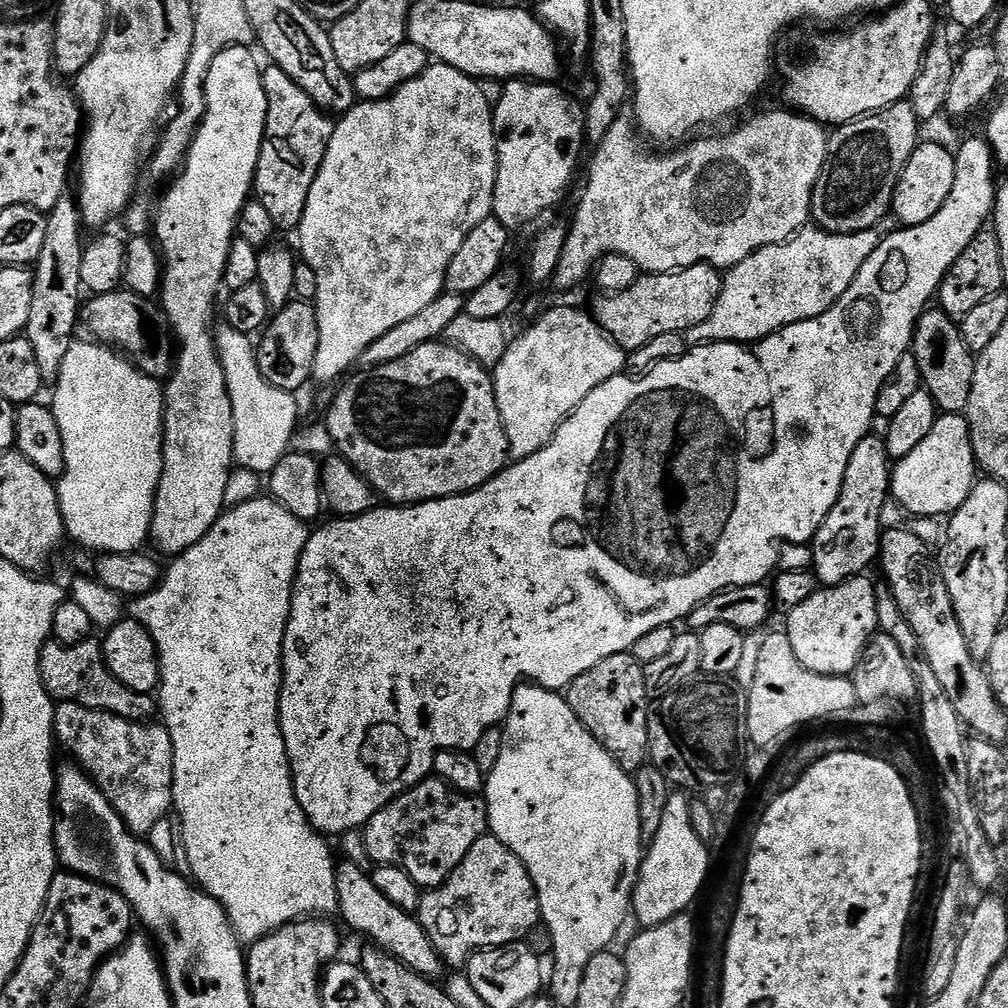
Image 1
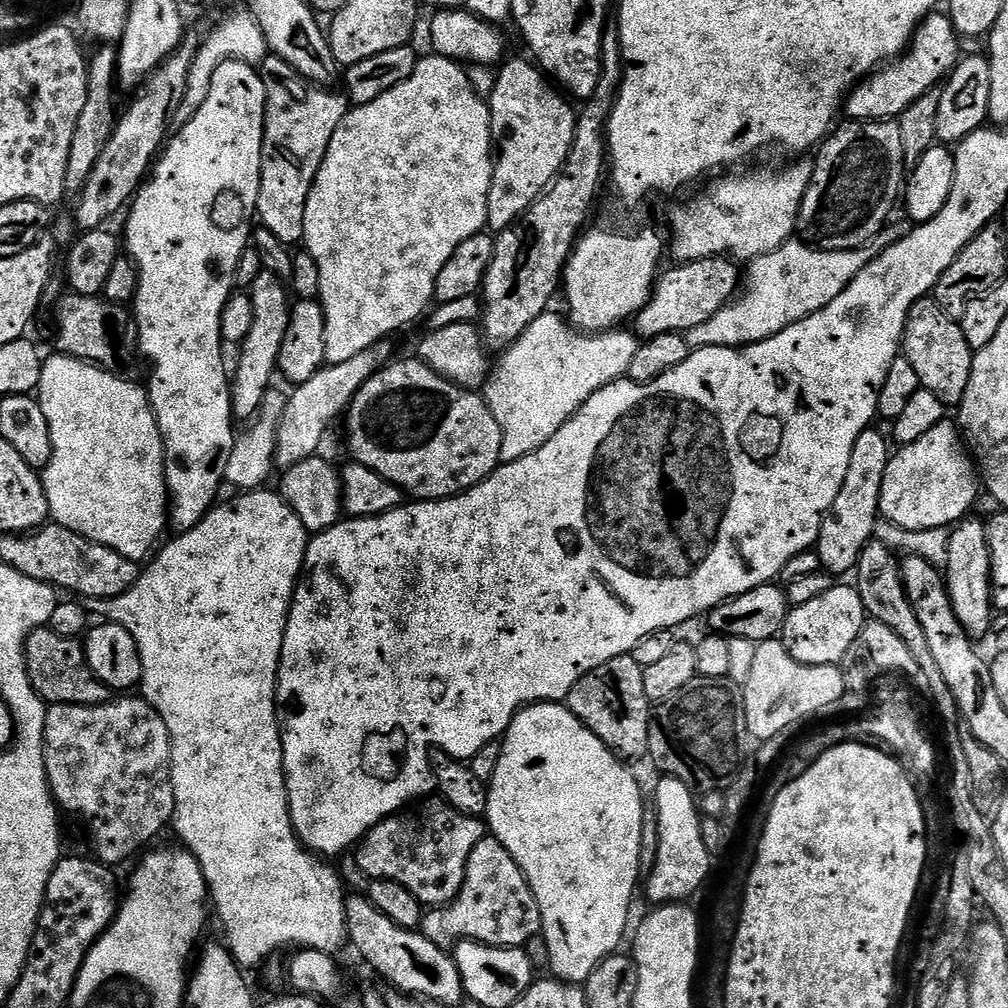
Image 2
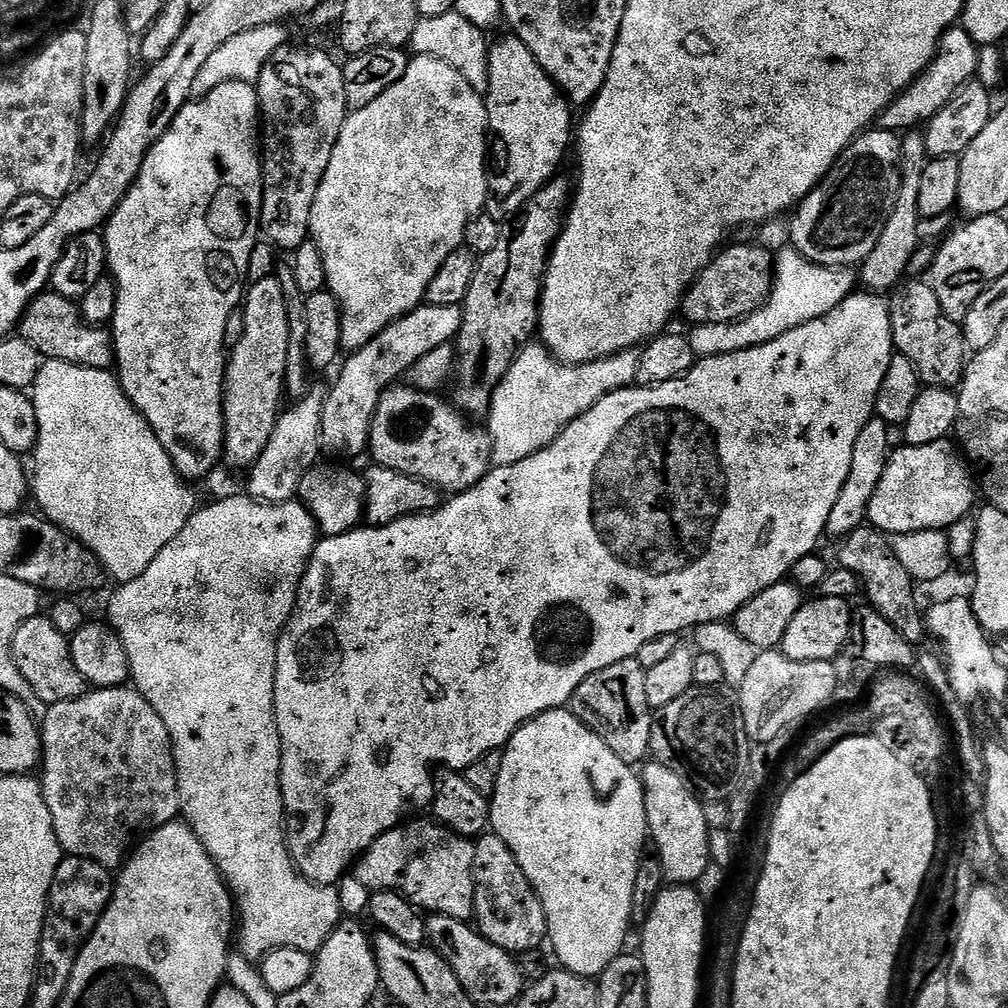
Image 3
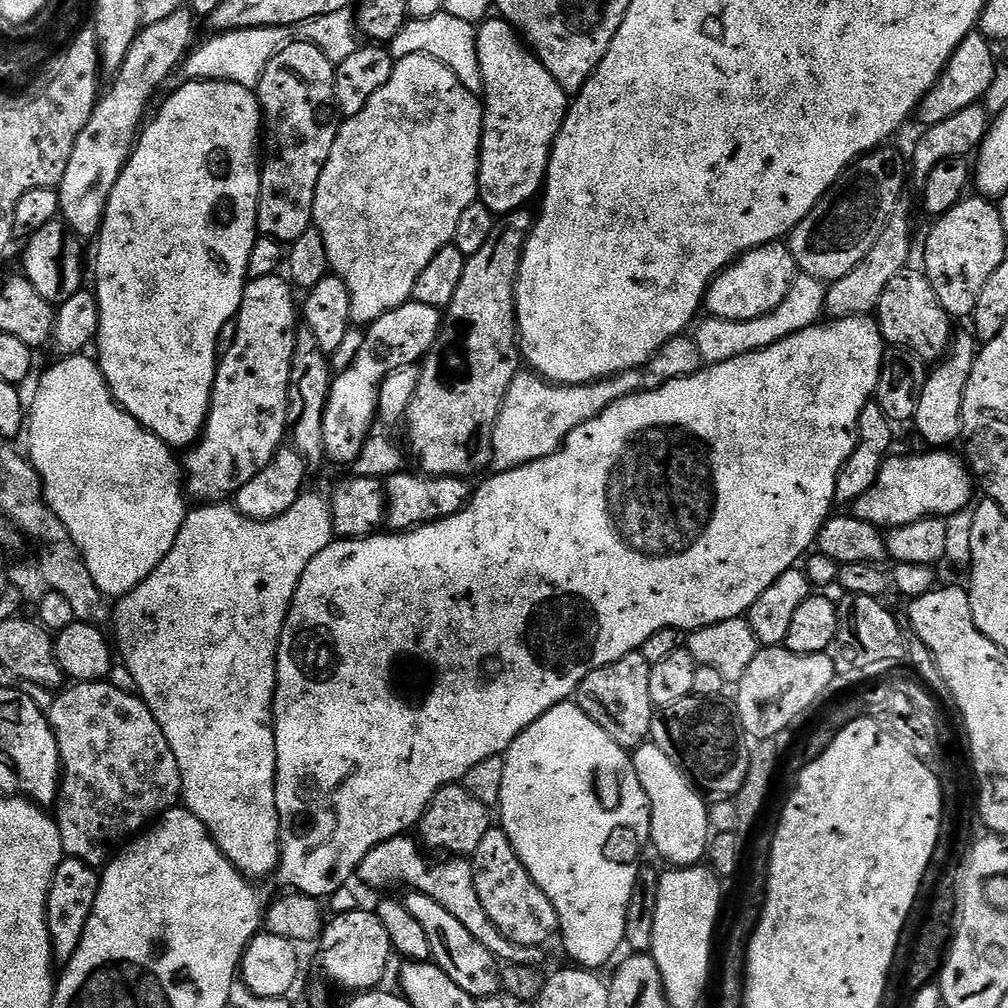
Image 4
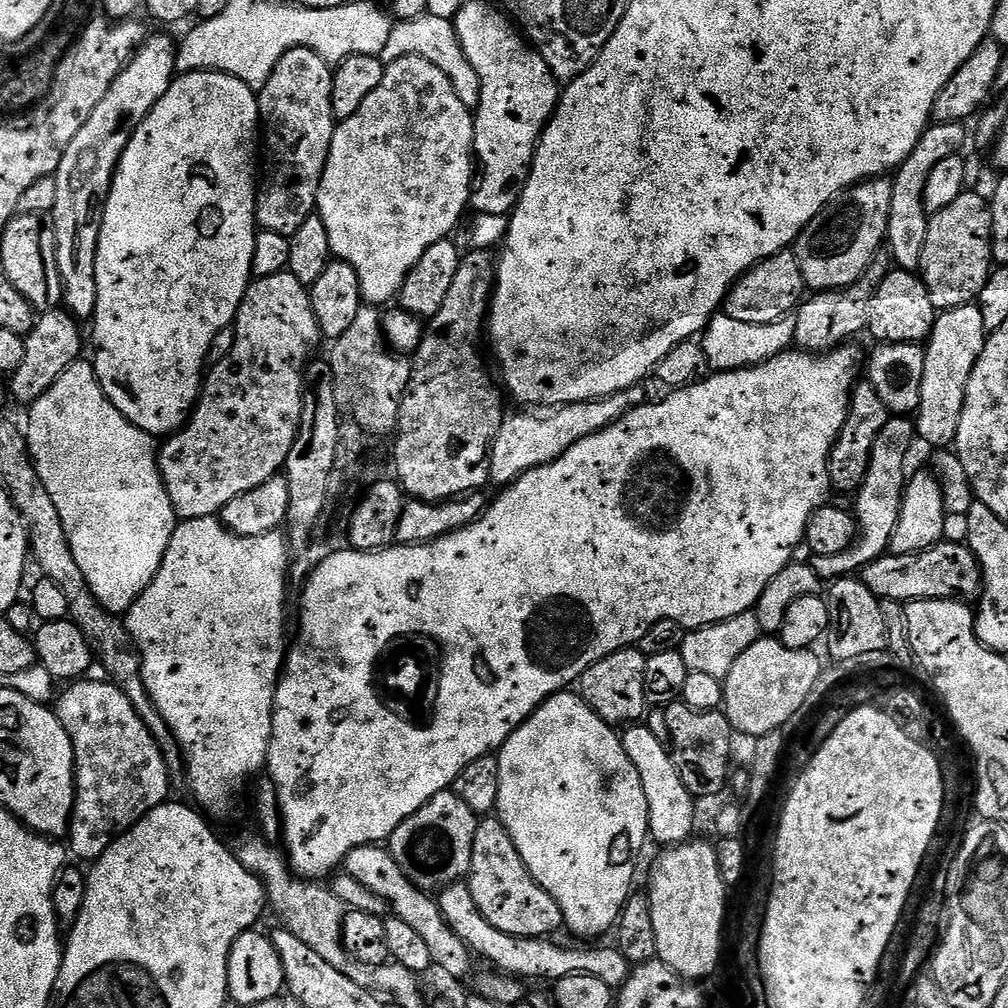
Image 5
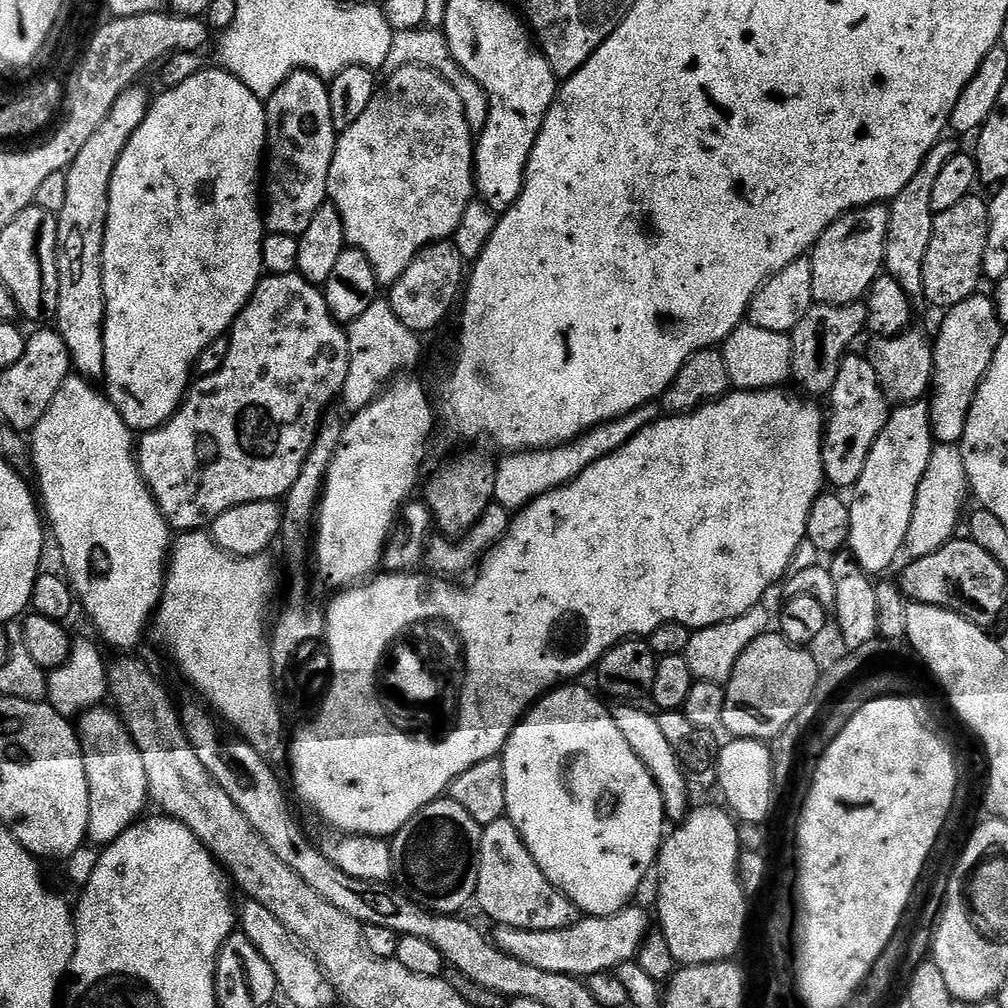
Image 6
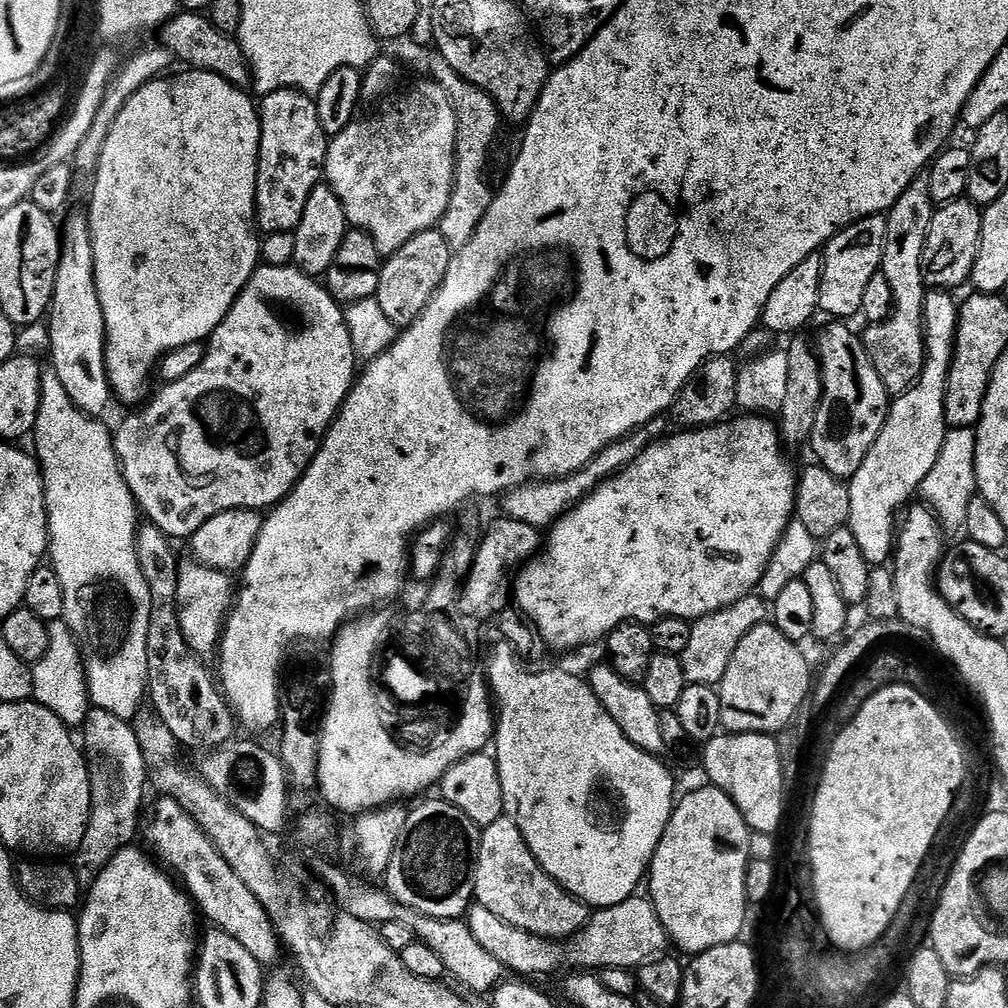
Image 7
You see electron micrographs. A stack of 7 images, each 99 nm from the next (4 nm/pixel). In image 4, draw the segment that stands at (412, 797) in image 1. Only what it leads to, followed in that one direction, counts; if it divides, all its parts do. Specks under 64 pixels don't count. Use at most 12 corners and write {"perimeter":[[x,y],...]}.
{"perimeter":[[408,834],[374,846],[358,880],[405,884],[458,918],[497,961],[543,965],[490,922],[471,859],[436,858]]}

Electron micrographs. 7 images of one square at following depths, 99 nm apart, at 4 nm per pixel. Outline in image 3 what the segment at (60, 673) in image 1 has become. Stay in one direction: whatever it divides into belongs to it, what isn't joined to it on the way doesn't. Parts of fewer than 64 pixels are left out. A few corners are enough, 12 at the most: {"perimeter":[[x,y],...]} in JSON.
{"perimeter":[[44,614],[14,634],[12,660],[46,705],[90,685],[69,637]]}

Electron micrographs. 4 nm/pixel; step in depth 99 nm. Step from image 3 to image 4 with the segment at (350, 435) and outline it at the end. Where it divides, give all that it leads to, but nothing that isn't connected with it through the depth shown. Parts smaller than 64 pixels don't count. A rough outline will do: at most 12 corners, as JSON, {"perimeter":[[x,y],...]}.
{"perimeter":[[409,302],[367,325],[337,371],[324,454],[350,466],[378,424],[380,387],[419,365],[441,309]]}

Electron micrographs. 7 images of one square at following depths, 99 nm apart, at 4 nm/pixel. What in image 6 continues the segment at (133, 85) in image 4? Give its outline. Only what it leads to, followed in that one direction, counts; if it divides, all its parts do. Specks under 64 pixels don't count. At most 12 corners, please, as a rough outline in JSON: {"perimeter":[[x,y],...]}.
{"perimeter":[[133,86],[66,172],[54,327],[104,375],[102,246],[112,171],[150,96]]}

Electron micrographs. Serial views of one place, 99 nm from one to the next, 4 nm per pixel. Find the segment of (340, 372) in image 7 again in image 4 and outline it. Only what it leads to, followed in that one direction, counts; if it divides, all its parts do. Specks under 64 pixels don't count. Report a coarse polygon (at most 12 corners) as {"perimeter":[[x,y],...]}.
{"perimeter":[[280,274],[245,283],[204,433],[196,502],[224,502],[289,435],[298,327]]}

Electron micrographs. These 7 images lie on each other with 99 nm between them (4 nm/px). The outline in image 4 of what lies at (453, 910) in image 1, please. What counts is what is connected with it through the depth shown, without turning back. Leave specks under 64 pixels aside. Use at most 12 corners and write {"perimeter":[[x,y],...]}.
{"perimeter":[[503,828],[470,853],[474,890],[510,942],[535,948],[560,919]]}

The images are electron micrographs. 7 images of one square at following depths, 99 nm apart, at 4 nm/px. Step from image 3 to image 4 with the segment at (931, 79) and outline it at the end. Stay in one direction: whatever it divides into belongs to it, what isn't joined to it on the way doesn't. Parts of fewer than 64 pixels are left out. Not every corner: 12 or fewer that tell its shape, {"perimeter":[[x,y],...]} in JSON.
{"perimeter":[[973,30],[918,109],[933,128],[981,103],[993,45]]}

